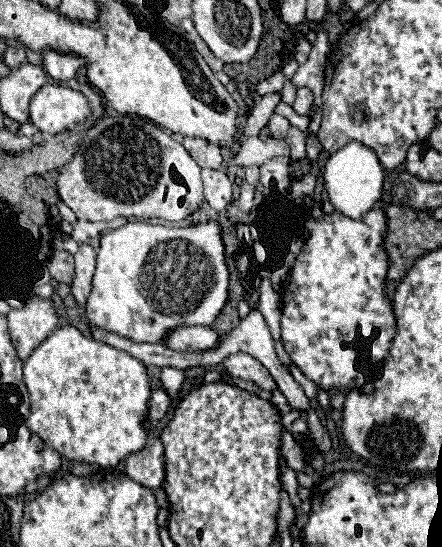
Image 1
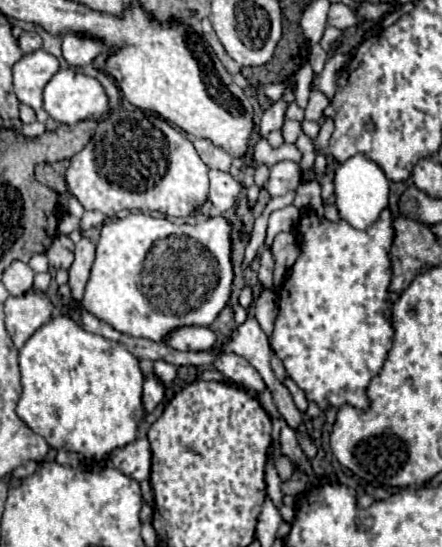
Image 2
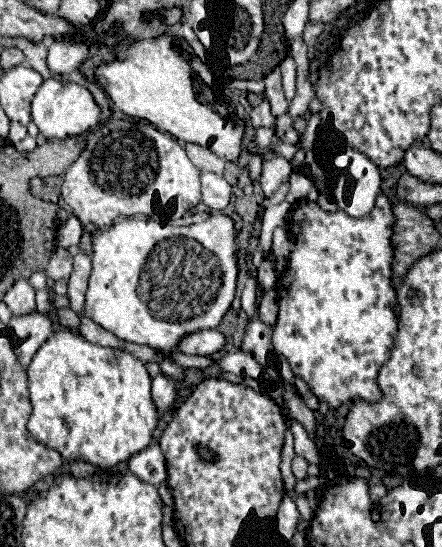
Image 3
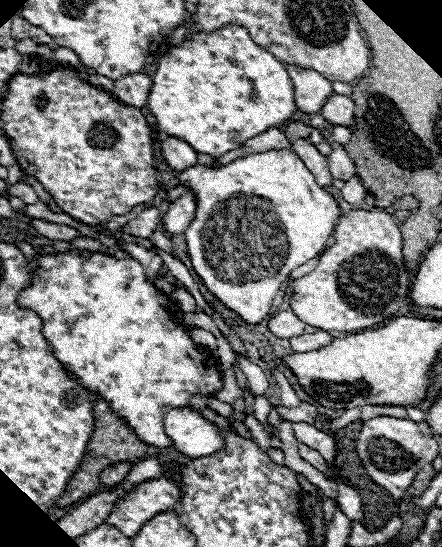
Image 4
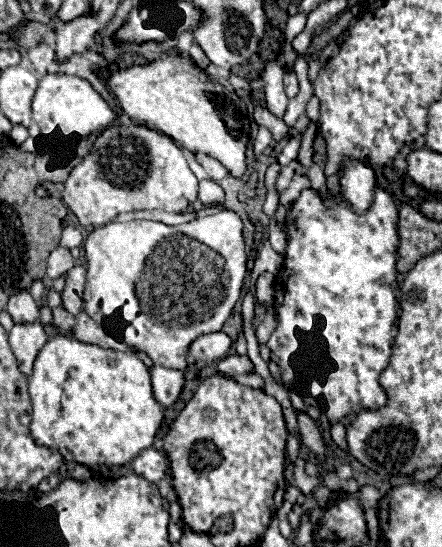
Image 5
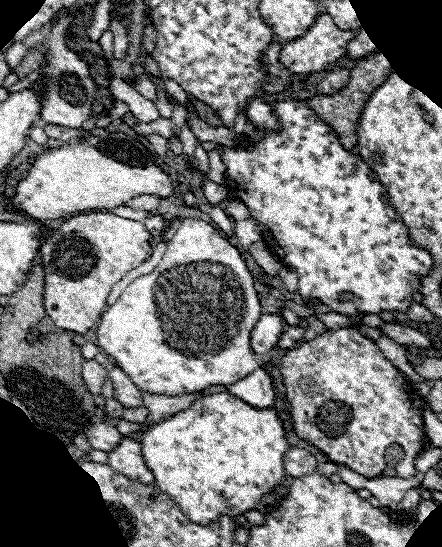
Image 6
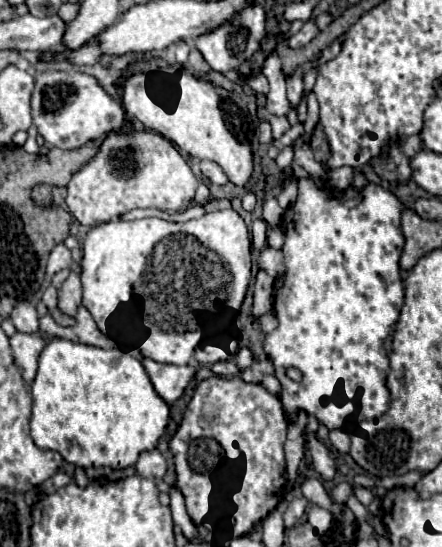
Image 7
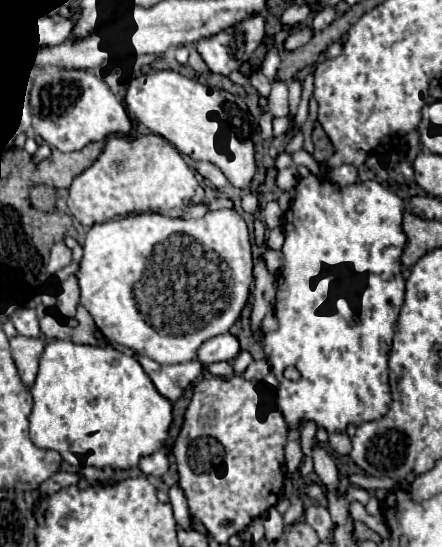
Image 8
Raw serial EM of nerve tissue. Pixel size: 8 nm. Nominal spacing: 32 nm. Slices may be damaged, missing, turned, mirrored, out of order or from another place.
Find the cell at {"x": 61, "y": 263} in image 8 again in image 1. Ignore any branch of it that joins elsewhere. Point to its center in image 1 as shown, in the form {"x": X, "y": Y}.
{"x": 61, "y": 267}

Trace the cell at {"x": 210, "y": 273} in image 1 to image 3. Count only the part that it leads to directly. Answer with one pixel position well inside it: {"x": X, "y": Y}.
{"x": 151, "y": 283}

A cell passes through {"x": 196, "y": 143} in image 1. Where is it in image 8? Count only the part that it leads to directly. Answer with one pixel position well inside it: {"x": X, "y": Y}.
{"x": 210, "y": 172}

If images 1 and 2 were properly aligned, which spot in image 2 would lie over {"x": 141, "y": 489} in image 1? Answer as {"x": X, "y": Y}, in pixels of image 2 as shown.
{"x": 125, "y": 482}

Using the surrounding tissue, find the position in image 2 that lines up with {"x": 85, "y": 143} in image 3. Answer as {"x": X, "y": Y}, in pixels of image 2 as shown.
{"x": 95, "y": 133}

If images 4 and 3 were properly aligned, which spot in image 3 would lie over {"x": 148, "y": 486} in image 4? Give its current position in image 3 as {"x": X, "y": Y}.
{"x": 425, "y": 178}

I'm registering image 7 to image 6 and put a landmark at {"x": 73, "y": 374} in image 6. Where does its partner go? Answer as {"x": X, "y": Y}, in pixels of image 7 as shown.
{"x": 44, "y": 246}

